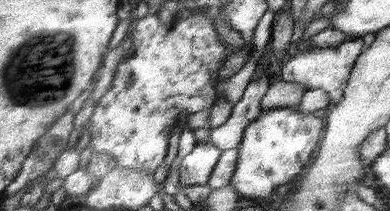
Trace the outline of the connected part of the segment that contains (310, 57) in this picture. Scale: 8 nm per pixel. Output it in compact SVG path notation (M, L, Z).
M363 37L350 39L338 47L313 47L306 53L291 55L286 58L281 65L283 70L282 77L286 81L302 83L310 90L321 87L328 91L334 103L339 104L345 98L345 93L349 86L350 78L353 77L353 71L357 65L357 61L365 52L366 48L364 47Z

